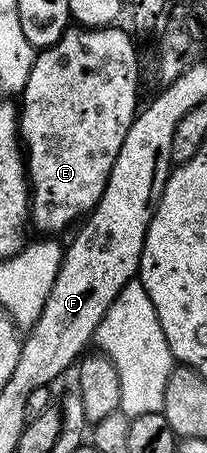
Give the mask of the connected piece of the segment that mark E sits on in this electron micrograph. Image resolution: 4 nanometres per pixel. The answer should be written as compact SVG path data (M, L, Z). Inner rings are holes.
M82 26L68 27L62 38L53 46L42 49L36 55L33 62L33 70L29 70L29 82L25 82L21 93L23 105L18 105L19 114L19 139L25 149L27 162L27 178L31 194L31 218L30 223L40 228L43 234L59 234L62 228L67 228L71 223L82 221L94 208L105 194L105 182L109 182L109 174L113 170L113 162L117 162L117 153L121 150L121 142L125 142L125 134L129 134L129 126L135 121L135 113L140 107L139 100L139 52L135 49L136 37L130 31L119 28L120 26L108 26L105 28L84 28Z

